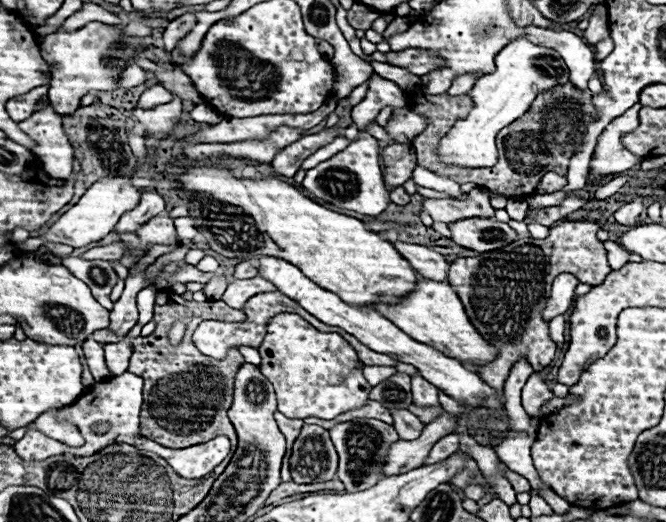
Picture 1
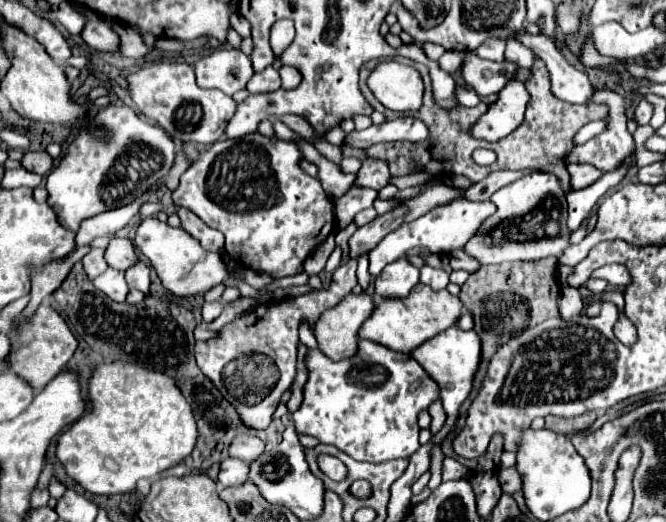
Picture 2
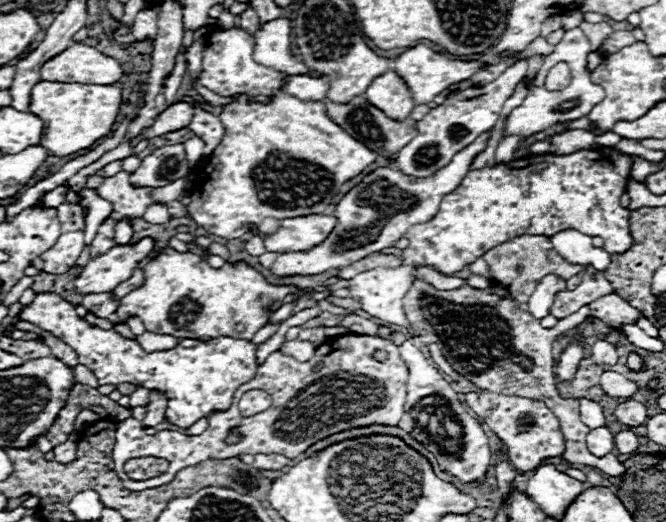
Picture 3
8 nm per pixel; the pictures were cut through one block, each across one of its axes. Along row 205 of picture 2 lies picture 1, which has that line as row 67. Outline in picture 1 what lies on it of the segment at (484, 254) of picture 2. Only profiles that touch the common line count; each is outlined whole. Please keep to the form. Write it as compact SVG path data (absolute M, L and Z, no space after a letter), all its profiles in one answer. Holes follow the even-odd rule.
M526 38L510 40L496 56L496 70L482 76L470 90L474 100L472 112L468 118L458 120L456 126L442 138L440 156L444 162L458 166L496 164L496 134L520 118L540 92L568 82L568 70L560 60L560 54L552 48L536 46Z

